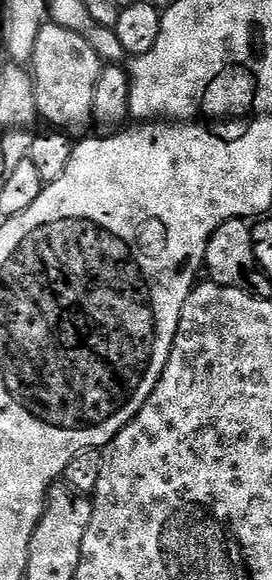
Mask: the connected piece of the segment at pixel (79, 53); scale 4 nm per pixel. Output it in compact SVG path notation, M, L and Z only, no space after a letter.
M44 23L42 30L38 30L38 42L34 42L34 54L30 61L39 119L69 137L83 137L87 133L84 131L94 124L94 90L98 86L101 67L100 56L94 46L86 42L86 38L57 24Z

